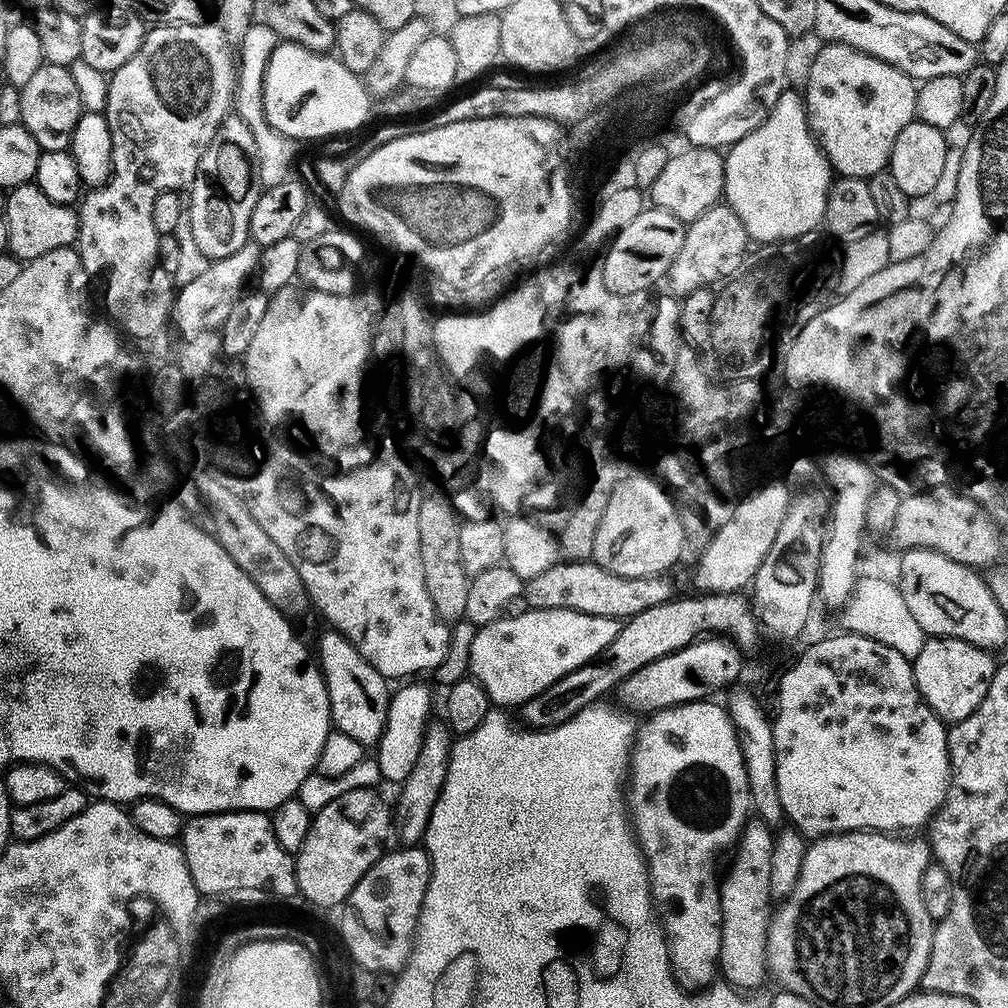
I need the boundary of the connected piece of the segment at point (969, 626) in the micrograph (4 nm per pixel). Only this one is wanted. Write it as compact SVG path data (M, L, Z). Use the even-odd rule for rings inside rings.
M912 554L900 568L898 587L910 618L926 636L941 636L981 658L995 659L1005 651L1006 617L990 597L972 581L963 567L938 556Z

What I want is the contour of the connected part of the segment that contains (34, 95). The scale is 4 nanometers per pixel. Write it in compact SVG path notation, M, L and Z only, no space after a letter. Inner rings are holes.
M41 63L21 85L20 123L30 130L39 151L63 152L69 149L73 132L83 108L77 83L67 65Z

